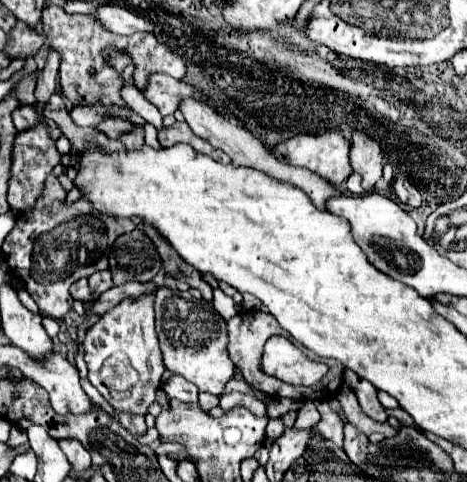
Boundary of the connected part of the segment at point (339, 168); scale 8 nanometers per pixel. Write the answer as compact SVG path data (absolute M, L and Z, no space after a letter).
M321 133L321 135L295 135L293 139L287 139L283 145L281 143L275 145L271 153L295 167L307 167L309 171L327 179L333 187L339 187L353 173L349 165L349 147L351 143L339 133Z

